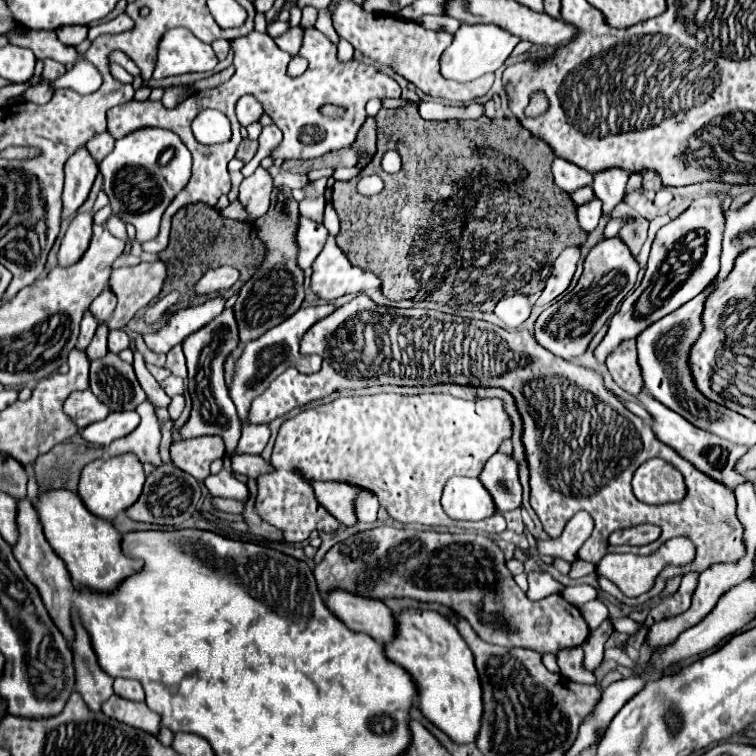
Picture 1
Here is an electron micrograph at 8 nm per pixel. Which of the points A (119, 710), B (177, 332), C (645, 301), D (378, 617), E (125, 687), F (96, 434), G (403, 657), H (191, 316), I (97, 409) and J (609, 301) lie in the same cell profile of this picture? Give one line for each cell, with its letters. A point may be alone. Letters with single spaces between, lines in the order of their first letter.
A
B H
C
D
E
F
G
I
J

